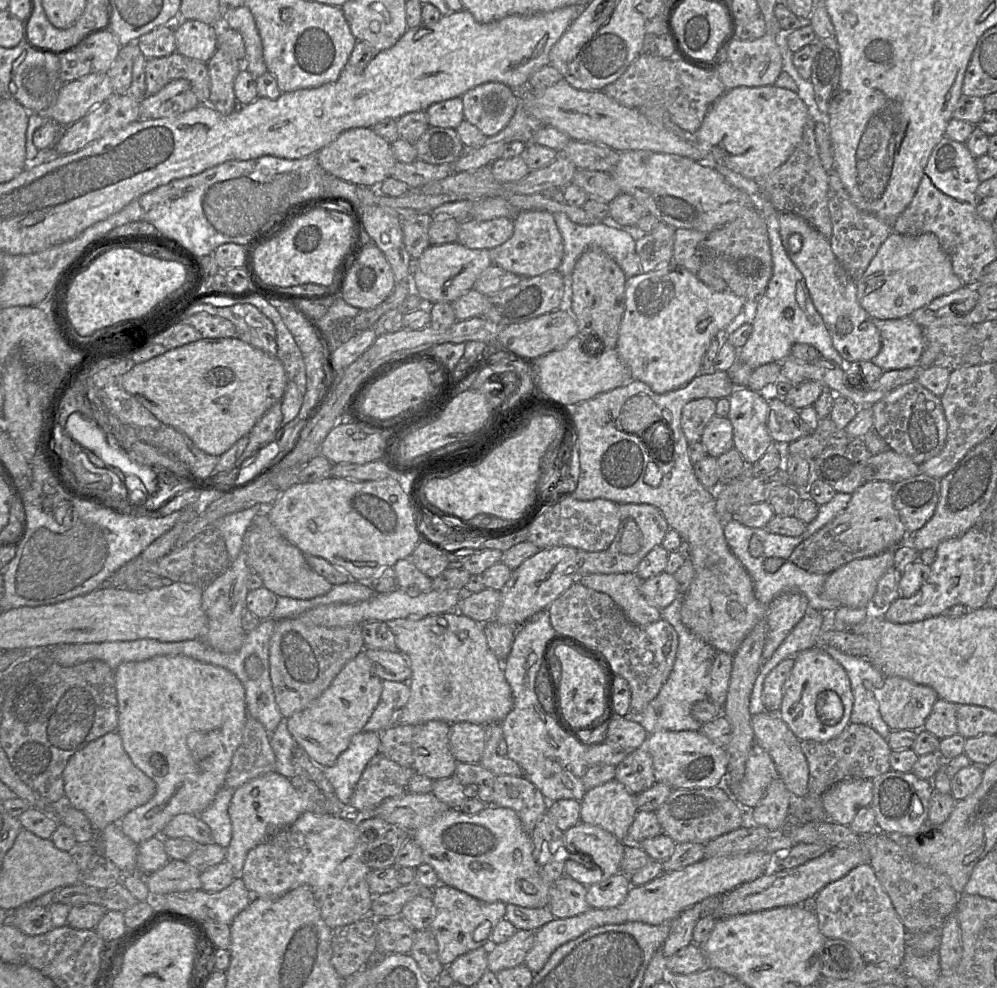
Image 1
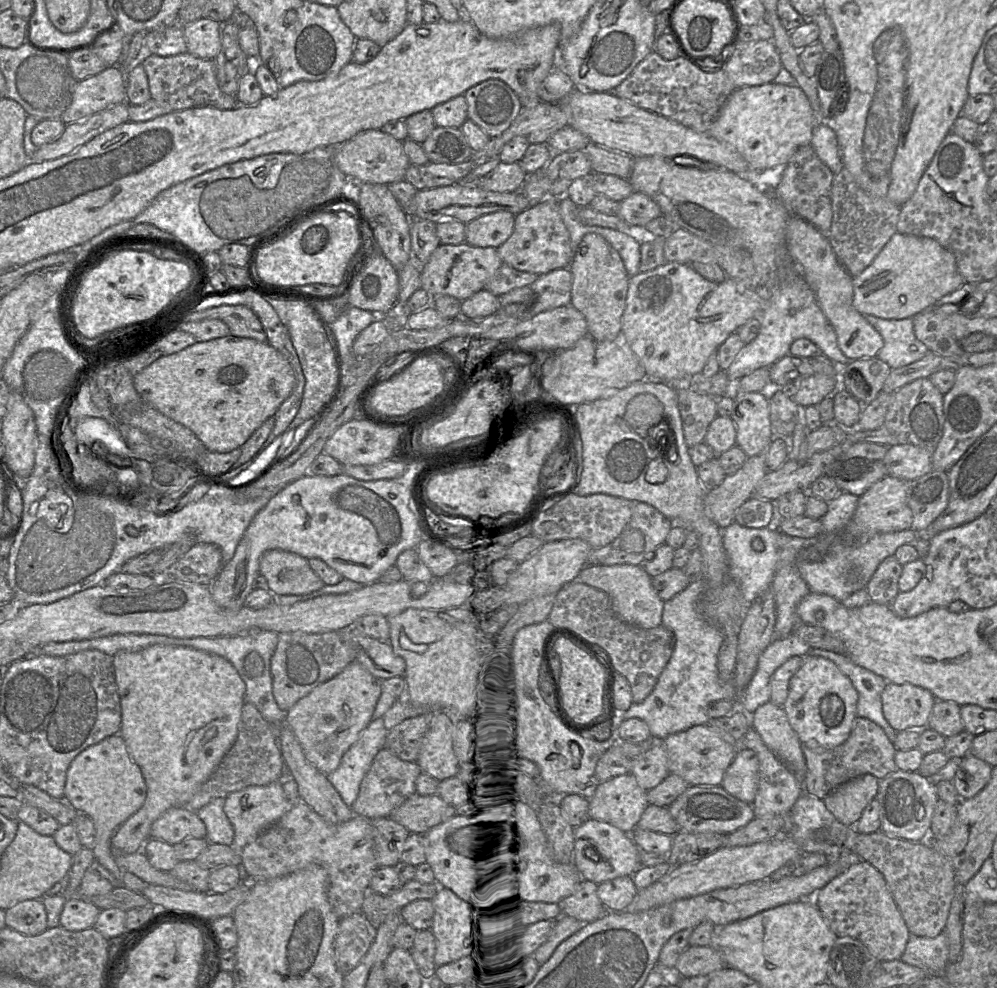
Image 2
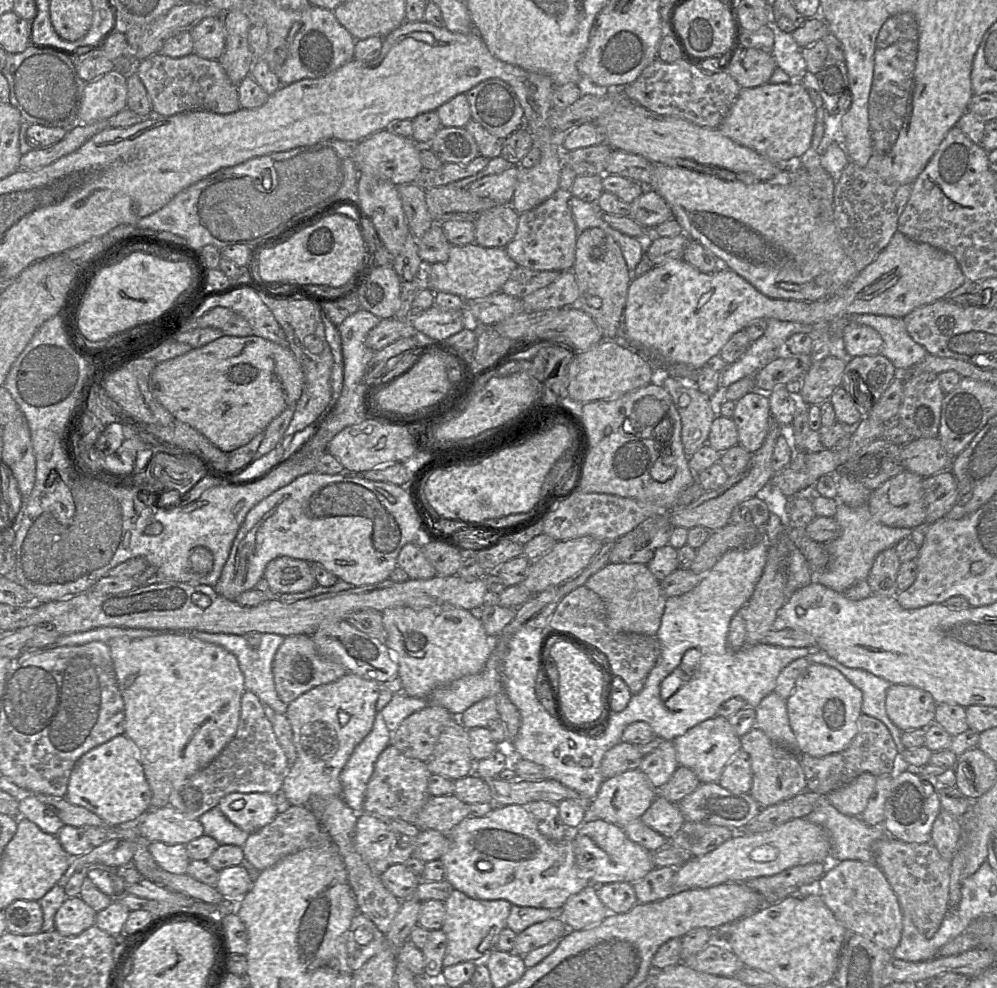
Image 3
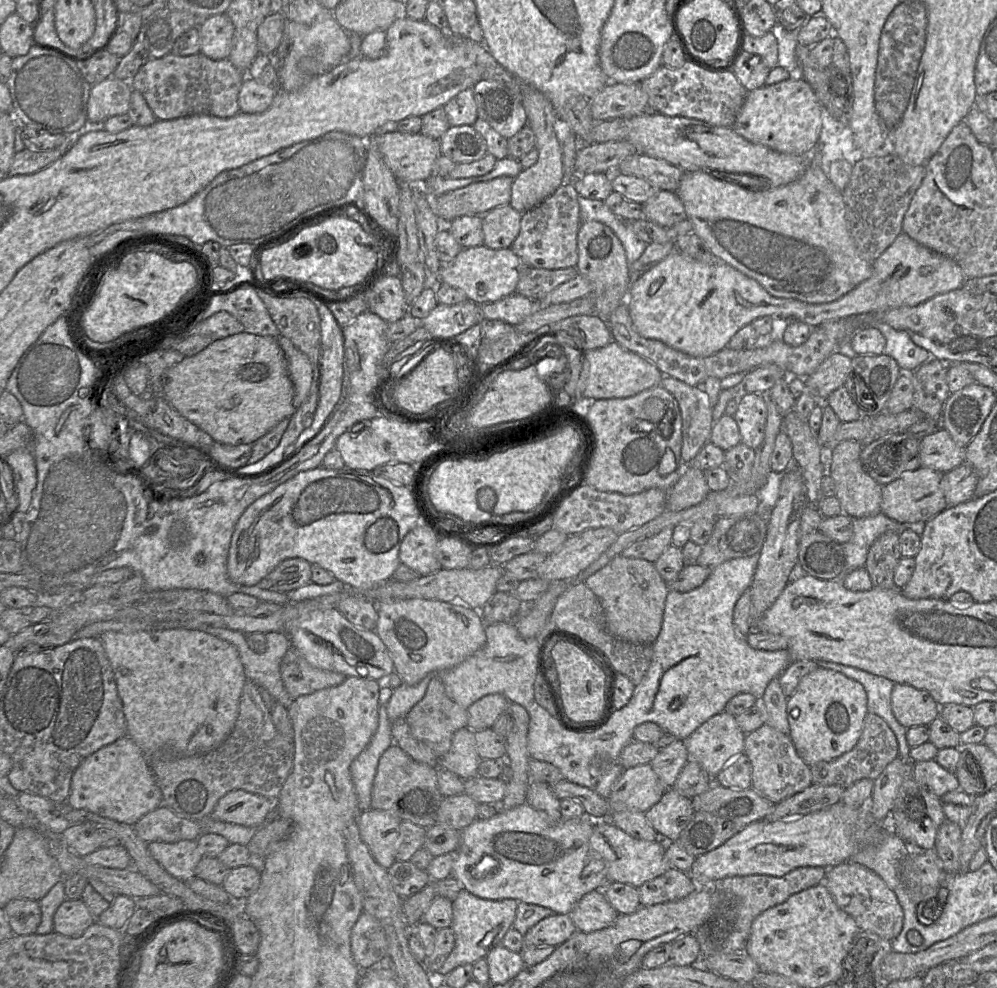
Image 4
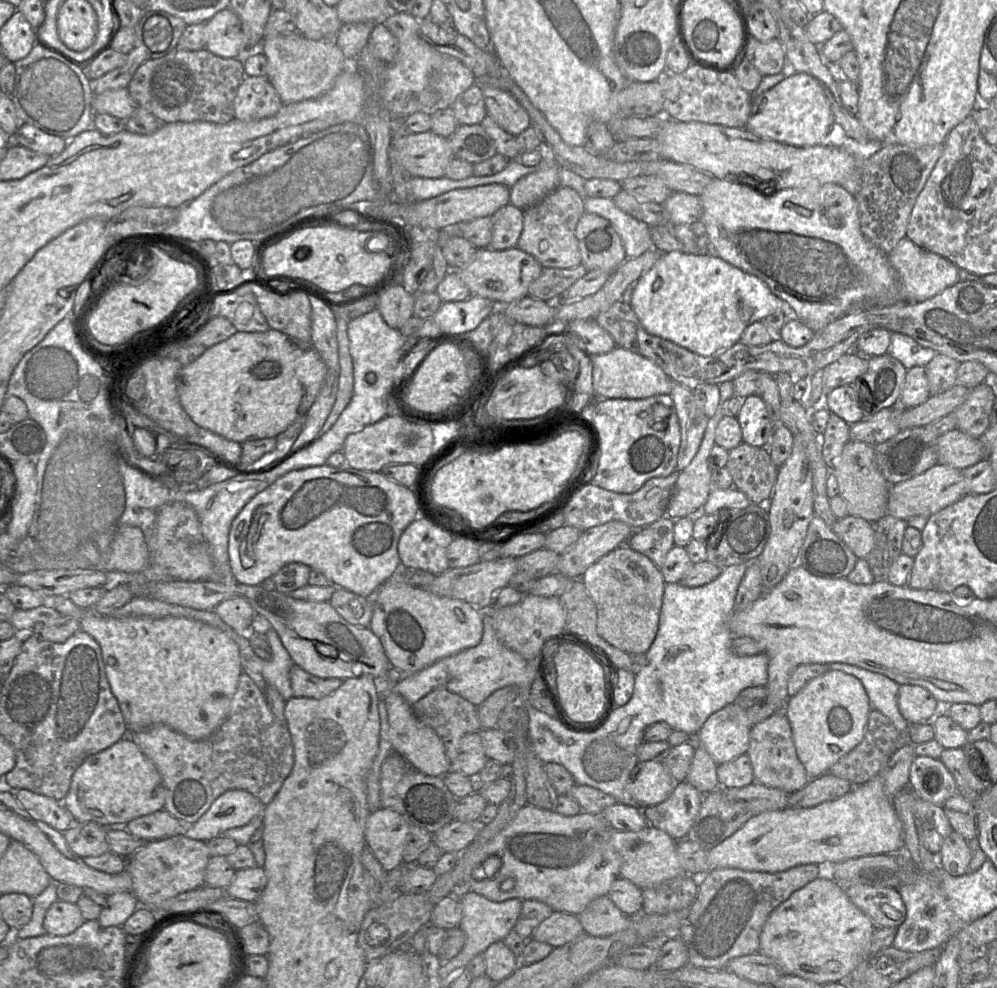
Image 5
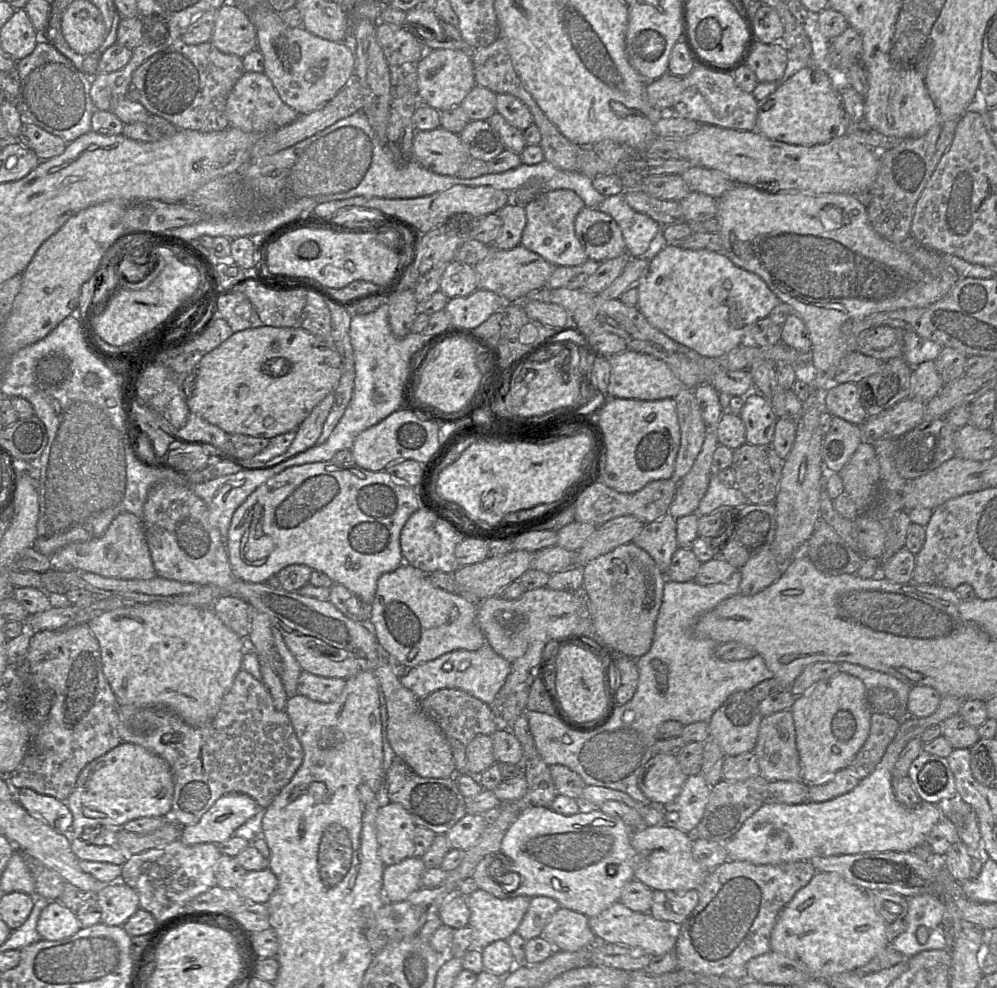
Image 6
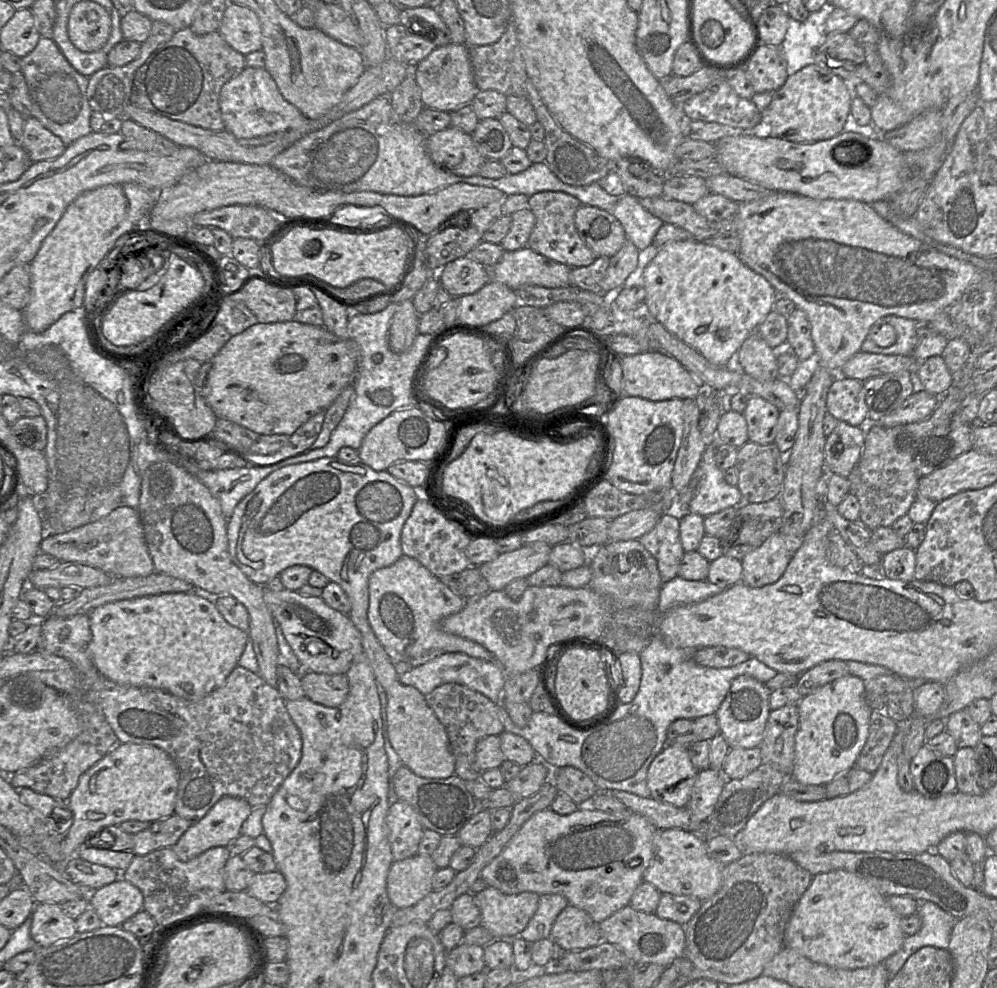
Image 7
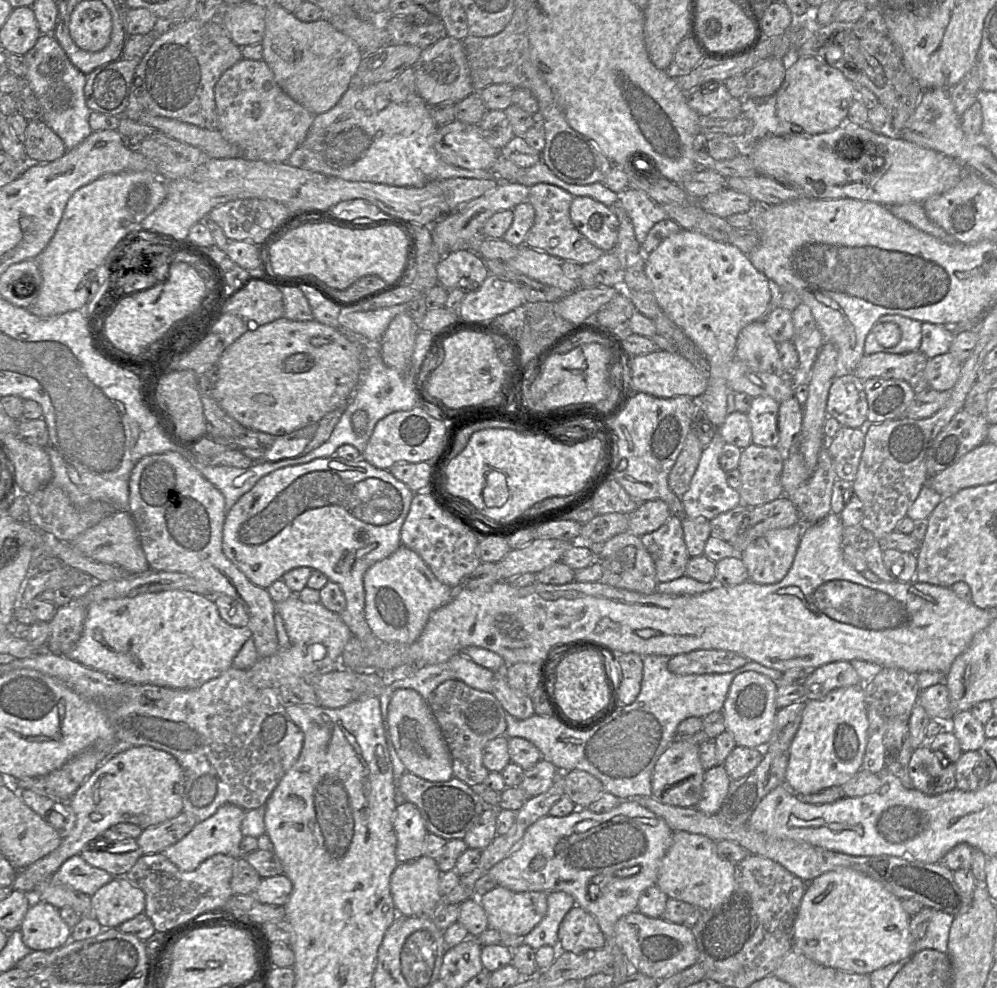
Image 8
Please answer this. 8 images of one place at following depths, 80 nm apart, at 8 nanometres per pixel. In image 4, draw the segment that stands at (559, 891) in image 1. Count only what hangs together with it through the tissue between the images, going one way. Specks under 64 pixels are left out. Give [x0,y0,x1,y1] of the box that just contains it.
[569,890,618,933]

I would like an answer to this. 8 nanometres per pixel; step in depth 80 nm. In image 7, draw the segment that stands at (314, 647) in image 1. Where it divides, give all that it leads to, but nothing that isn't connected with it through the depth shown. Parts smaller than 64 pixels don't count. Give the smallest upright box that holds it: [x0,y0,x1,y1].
[301,672,349,707]

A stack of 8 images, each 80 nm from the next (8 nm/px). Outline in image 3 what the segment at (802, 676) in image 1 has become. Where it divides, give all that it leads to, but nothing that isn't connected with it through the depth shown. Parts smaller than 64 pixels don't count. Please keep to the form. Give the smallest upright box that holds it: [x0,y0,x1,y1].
[786,663,861,757]

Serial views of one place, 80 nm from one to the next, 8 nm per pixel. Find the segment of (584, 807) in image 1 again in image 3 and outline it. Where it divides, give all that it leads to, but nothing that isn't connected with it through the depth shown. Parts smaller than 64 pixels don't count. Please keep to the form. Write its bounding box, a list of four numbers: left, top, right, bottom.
[586,769,657,827]

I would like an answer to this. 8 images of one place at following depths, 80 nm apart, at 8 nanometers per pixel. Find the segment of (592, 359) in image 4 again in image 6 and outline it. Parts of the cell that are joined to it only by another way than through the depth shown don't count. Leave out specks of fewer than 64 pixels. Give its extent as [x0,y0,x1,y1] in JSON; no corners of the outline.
[608,349,686,401]

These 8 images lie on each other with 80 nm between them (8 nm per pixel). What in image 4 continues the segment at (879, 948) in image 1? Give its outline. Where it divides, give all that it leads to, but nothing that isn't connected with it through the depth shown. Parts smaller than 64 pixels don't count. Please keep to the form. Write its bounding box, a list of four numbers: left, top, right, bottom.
[822,860,903,941]

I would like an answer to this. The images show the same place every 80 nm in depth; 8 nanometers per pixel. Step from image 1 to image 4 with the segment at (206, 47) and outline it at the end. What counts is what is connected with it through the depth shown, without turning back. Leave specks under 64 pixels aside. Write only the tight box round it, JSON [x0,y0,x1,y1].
[198,13,234,59]

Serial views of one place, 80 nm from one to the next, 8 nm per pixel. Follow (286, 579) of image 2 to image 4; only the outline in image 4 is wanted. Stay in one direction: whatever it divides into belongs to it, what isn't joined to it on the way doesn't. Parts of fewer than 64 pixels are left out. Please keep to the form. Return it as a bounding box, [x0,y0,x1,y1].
[267,558,311,593]

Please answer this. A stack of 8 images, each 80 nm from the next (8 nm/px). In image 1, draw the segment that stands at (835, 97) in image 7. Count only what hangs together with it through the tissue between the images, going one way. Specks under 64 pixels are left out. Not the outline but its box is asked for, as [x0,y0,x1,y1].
[693,85,808,181]

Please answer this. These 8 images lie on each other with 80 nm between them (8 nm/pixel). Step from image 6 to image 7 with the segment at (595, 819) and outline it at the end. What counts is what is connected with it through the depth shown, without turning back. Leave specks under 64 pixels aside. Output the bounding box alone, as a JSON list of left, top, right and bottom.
[480,805,656,923]

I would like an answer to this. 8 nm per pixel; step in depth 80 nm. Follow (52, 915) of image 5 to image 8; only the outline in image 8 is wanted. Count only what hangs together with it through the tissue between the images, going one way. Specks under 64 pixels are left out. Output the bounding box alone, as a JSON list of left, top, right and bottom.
[20,898,71,951]

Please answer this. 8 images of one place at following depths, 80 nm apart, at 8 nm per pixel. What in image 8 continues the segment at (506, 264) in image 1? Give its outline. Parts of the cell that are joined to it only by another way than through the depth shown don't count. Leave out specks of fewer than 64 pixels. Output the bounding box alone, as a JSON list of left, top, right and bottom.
[525,183,605,265]

